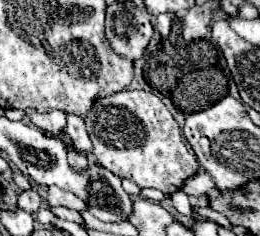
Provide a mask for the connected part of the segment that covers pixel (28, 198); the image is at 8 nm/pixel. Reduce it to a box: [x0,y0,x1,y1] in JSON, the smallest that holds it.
[17,190,41,214]

